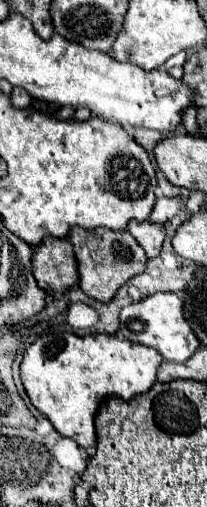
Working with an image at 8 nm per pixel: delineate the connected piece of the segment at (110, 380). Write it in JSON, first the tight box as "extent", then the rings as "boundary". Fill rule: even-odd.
{"extent":[21,332,161,448],"boundary":[[[49,332],[37,338],[25,352],[21,360],[21,382],[25,386],[27,396],[31,398],[31,404],[55,426],[55,430],[61,436],[73,438],[83,448],[95,446],[95,410],[97,402],[103,400],[103,396],[121,396],[125,400],[131,400],[135,394],[141,394],[143,390],[149,390],[153,386],[155,370],[159,368],[161,354],[155,348],[129,342],[115,334],[87,334],[77,336],[71,332]]]}

